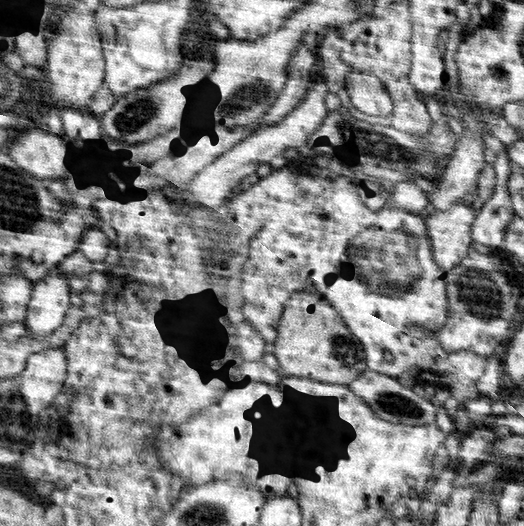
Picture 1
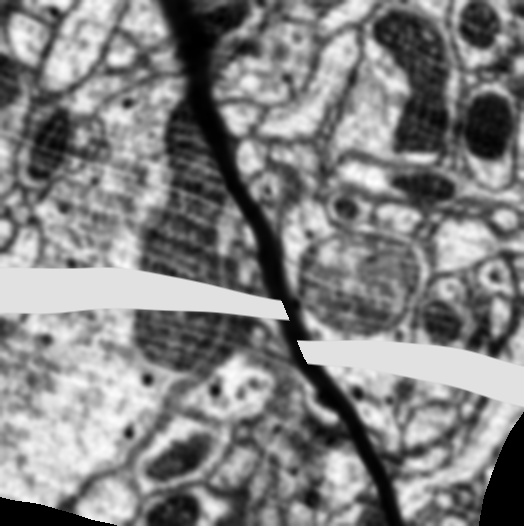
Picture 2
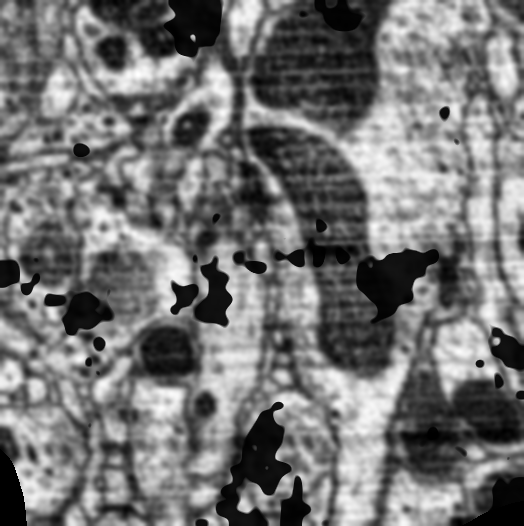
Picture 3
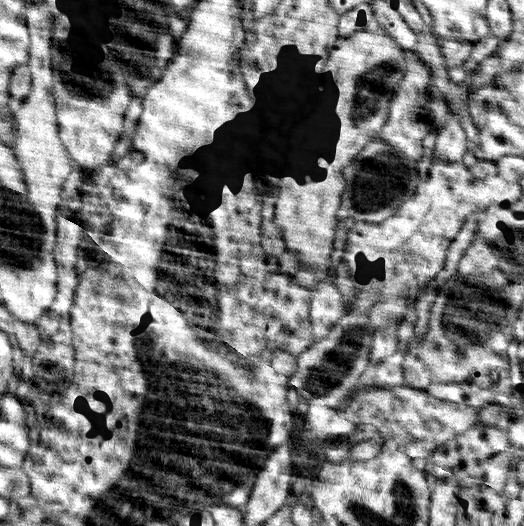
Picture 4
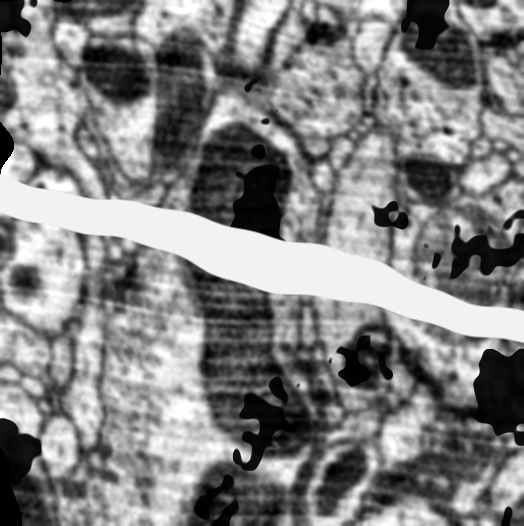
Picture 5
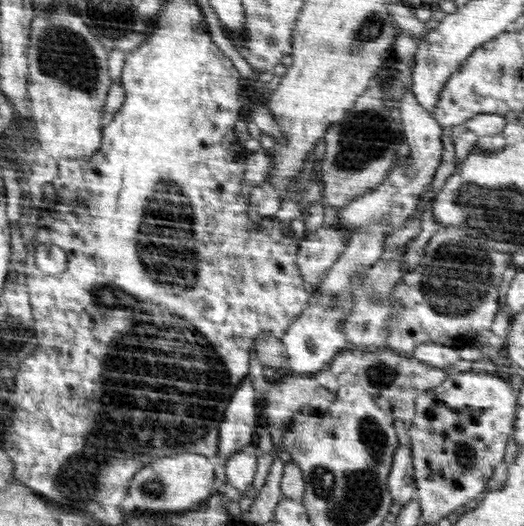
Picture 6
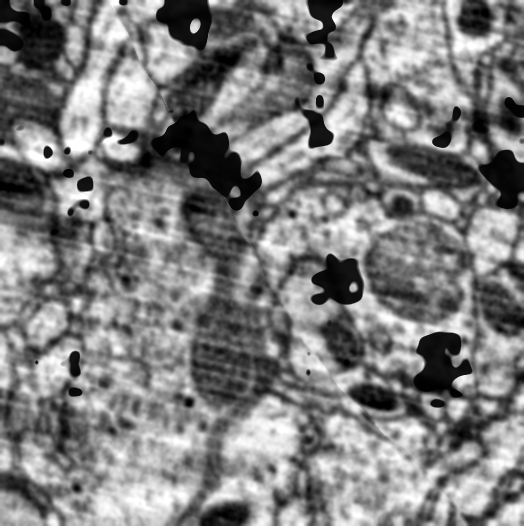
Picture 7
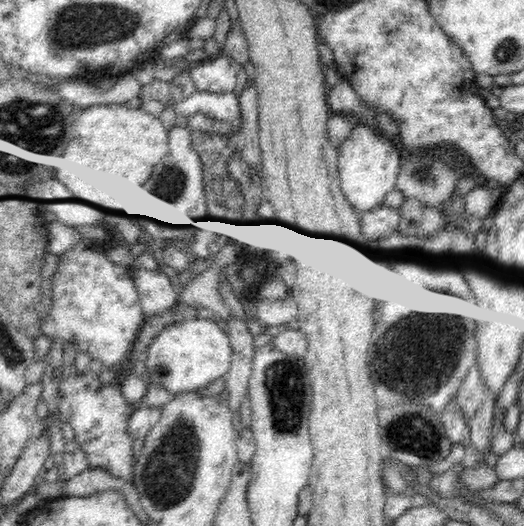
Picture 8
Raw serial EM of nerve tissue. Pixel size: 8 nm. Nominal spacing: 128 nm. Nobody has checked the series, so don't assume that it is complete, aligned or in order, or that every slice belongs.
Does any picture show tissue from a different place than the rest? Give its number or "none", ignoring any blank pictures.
8

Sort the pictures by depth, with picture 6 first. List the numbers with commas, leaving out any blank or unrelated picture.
6, 4, 3, 5, 2, 7, 1

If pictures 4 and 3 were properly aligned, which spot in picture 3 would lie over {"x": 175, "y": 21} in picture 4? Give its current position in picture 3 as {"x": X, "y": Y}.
{"x": 398, "y": 465}

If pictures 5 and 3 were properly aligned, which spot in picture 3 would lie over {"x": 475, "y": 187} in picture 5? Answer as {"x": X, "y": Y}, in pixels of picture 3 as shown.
{"x": 124, "y": 353}

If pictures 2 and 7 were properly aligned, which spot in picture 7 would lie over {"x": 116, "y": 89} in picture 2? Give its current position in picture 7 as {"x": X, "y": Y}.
{"x": 118, "y": 180}

